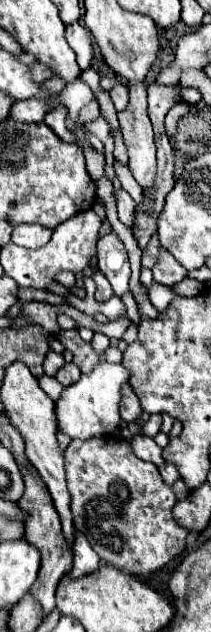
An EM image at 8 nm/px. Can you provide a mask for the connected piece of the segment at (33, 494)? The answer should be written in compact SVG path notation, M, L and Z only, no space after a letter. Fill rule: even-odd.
M20 465L24 483L26 483L26 491L22 495L22 499L18 501L18 507L26 513L24 515L24 525L26 525L26 541L32 543L34 547L40 549L42 553L42 563L40 563L40 571L38 571L38 579L32 585L32 595L40 601L44 613L48 615L54 607L56 607L56 587L60 583L60 579L72 569L72 551L62 535L62 527L60 527L60 517L54 509L52 497L44 485L44 479L40 479L40 473L36 471L36 467L28 465Z

